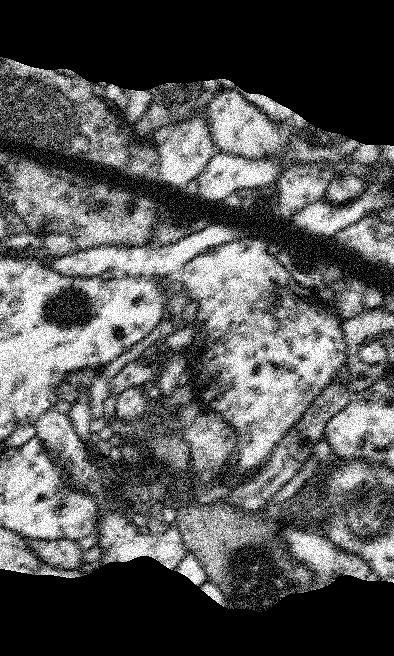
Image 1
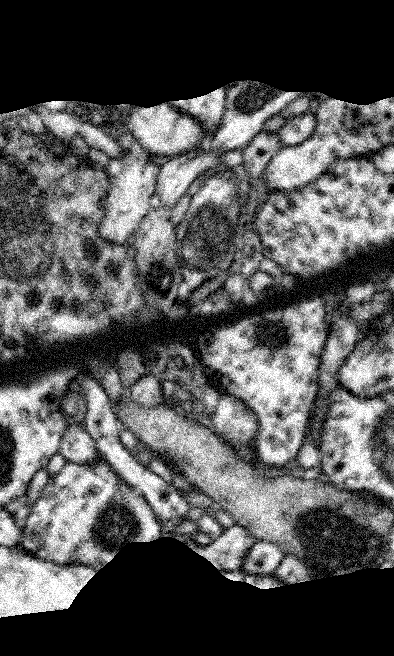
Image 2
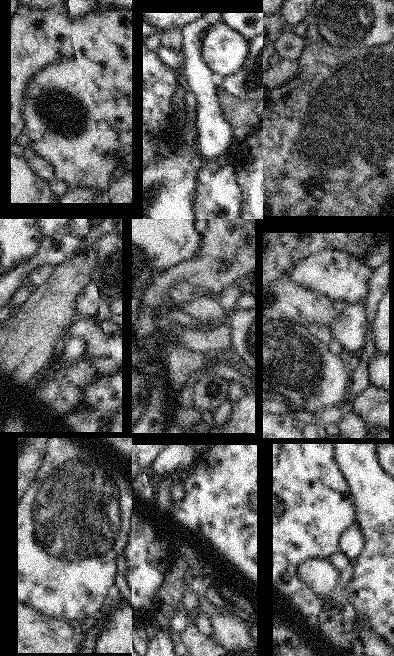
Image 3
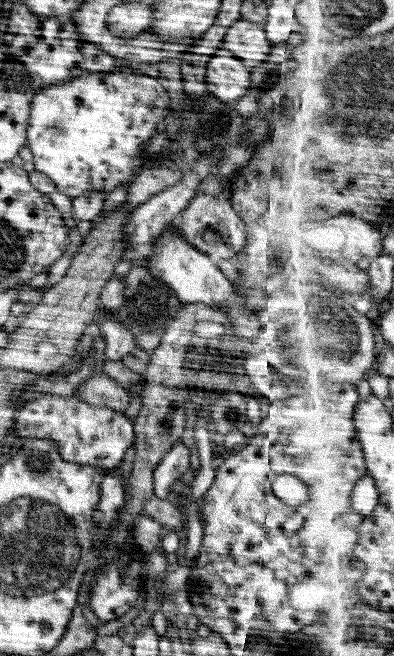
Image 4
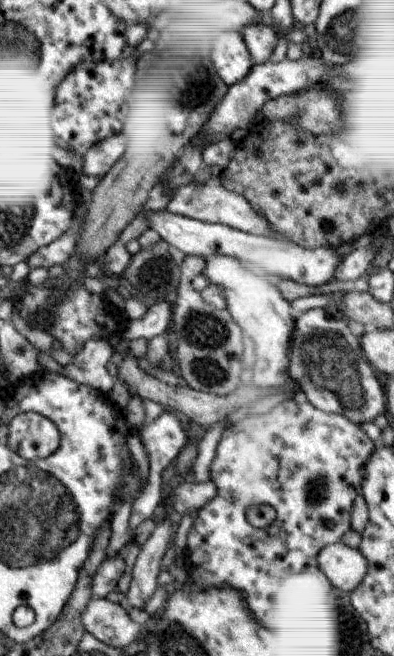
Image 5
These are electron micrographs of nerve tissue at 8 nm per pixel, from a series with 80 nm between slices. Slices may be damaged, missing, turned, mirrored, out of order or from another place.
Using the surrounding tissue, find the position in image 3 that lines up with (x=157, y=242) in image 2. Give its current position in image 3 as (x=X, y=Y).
(x=300, y=303)

